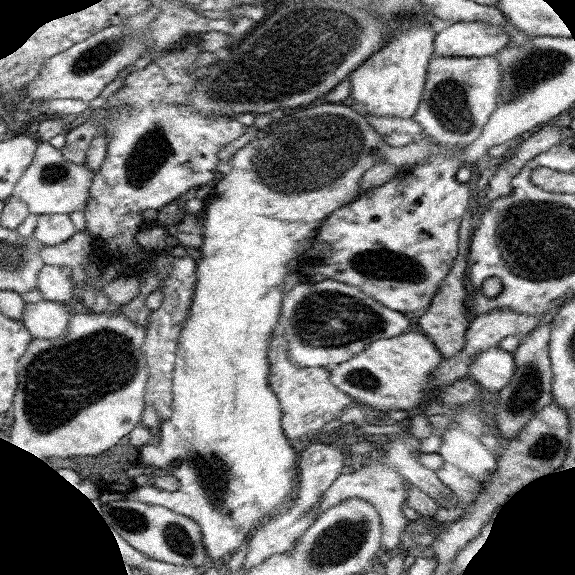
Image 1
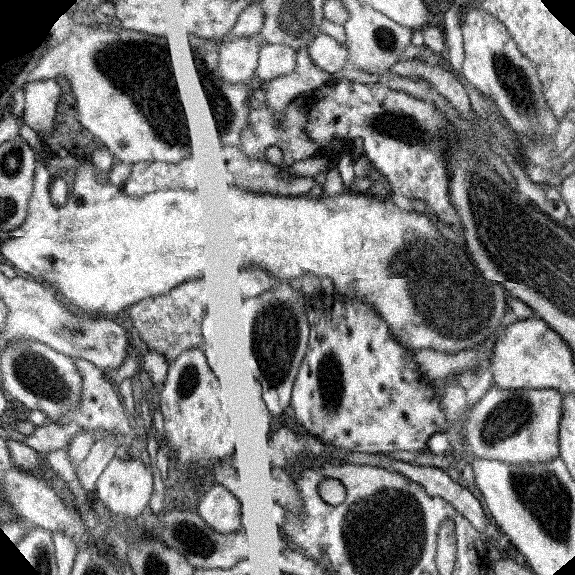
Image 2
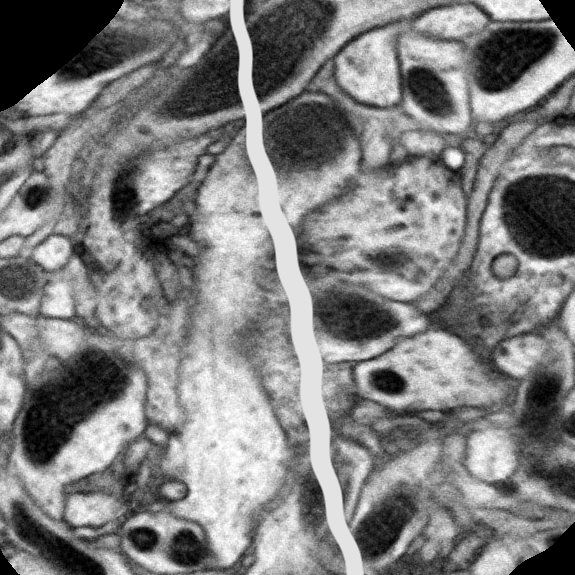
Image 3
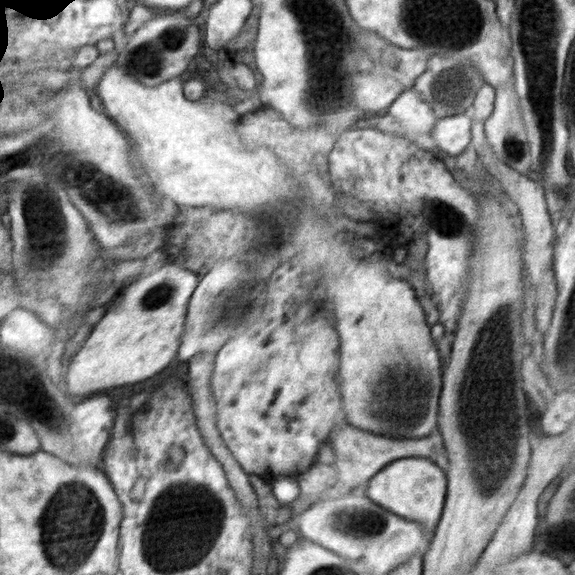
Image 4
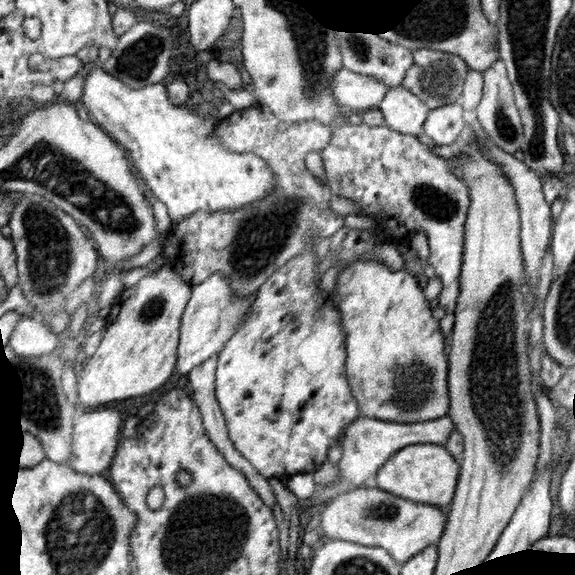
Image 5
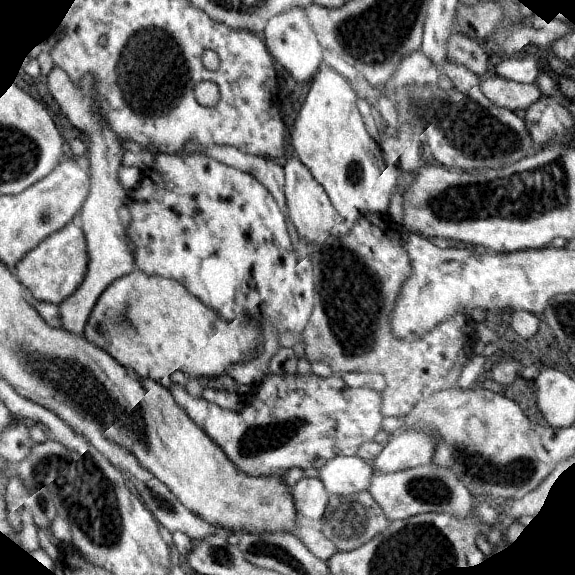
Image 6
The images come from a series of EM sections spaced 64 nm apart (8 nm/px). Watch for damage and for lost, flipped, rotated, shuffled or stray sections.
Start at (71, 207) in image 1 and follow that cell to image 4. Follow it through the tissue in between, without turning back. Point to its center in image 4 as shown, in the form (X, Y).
(505, 129)

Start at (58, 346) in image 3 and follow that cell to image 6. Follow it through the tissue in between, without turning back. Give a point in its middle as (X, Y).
(407, 448)

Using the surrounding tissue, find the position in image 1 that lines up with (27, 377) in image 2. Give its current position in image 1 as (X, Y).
(347, 547)

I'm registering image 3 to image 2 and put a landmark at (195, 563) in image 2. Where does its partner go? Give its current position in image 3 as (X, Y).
(570, 381)

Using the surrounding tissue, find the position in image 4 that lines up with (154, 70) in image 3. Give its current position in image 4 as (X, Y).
(540, 334)

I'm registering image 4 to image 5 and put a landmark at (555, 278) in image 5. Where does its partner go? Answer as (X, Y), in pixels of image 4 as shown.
(557, 305)

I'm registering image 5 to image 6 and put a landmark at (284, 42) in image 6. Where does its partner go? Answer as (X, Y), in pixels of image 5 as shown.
(94, 452)

